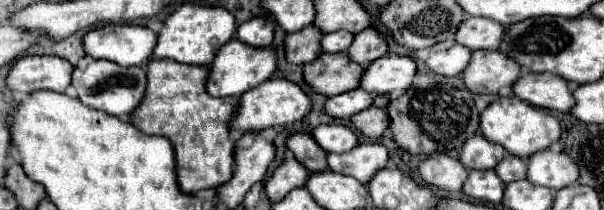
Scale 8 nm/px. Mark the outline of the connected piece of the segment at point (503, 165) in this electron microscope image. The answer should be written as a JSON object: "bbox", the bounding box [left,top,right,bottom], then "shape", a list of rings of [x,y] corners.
{"bbox":[495,154,525,184],"shape":[[[505,154],[505,158],[495,166],[495,172],[505,184],[521,180],[521,178],[525,178],[525,160]]]}

